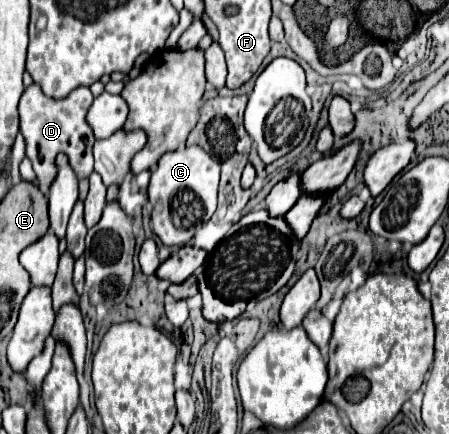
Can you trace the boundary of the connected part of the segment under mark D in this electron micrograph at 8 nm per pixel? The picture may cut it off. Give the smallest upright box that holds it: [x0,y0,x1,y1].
[20,82,94,194]

